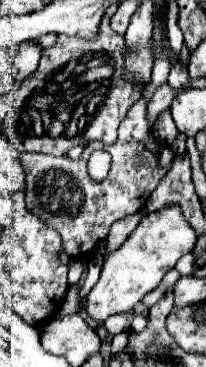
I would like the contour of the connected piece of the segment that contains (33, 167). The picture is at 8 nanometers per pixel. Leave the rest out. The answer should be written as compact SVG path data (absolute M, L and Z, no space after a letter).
M131 106L119 126L117 142L111 146L101 146L101 150L111 154L111 172L103 182L91 182L87 176L87 160L91 152L97 150L97 144L87 144L81 160L77 162L67 156L53 158L37 152L27 152L21 156L27 174L27 208L61 234L63 248L71 258L89 256L109 234L109 226L113 222L141 210L157 186L157 180L161 180L161 176L171 168L173 152L171 148L157 144L151 136L146 114L147 107Z

